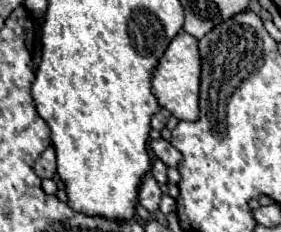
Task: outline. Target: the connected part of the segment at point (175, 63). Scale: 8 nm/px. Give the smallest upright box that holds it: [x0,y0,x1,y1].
[152,31,200,121]

